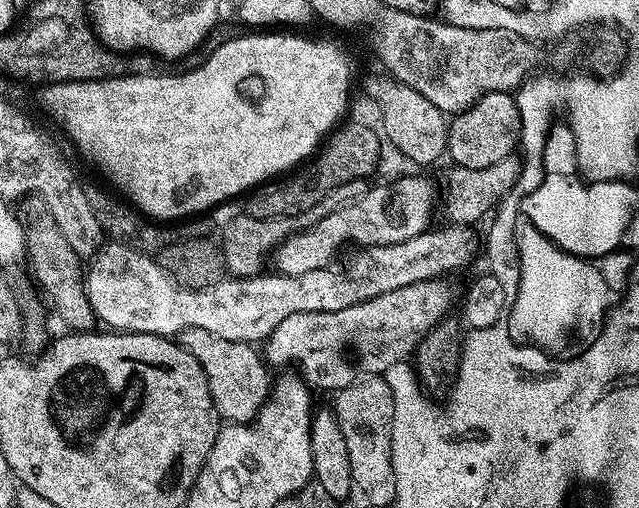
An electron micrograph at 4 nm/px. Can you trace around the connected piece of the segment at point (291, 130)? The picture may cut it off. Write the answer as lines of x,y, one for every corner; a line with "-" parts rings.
251,31
248,37
235,37
224,45
219,45
207,57
204,65
191,69
188,73
133,73
129,77
114,77
104,81
57,81
46,86
39,101
43,109
63,125
71,141
112,181
110,184
138,212
163,223
175,223
178,217
191,219
203,215
206,209
235,197
238,193
246,194
272,179
279,179
282,173
290,171
303,160
314,158
317,150
324,144
325,138
340,124
343,112
347,109
347,92
351,89
351,61
347,53
335,41
318,41
315,37
298,37
295,31

